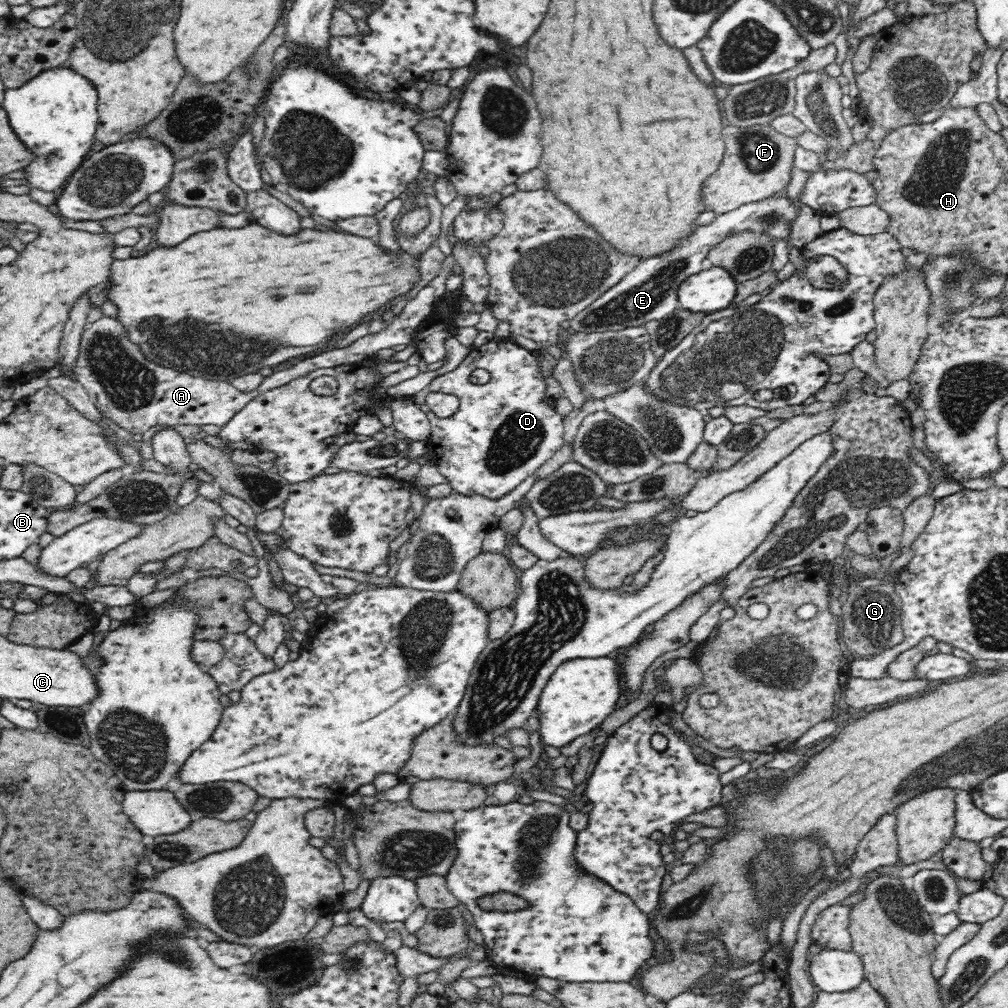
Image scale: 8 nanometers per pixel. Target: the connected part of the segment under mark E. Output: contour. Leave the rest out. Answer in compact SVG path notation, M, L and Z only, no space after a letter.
M777 195L777 198L768 197L764 200L744 204L731 210L730 212L716 216L716 219L706 226L697 225L688 236L680 238L680 244L676 244L672 250L654 254L650 258L644 259L632 272L630 272L620 283L612 286L608 292L604 292L598 301L594 302L588 309L579 312L571 321L571 328L578 332L607 332L618 331L634 326L646 326L646 324L666 318L679 308L677 296L680 284L693 276L702 272L706 268L706 261L709 252L720 241L728 235L752 231L754 233L764 233L772 240L787 241L791 233L791 226L795 218L799 215L803 202L792 202L784 195Z

